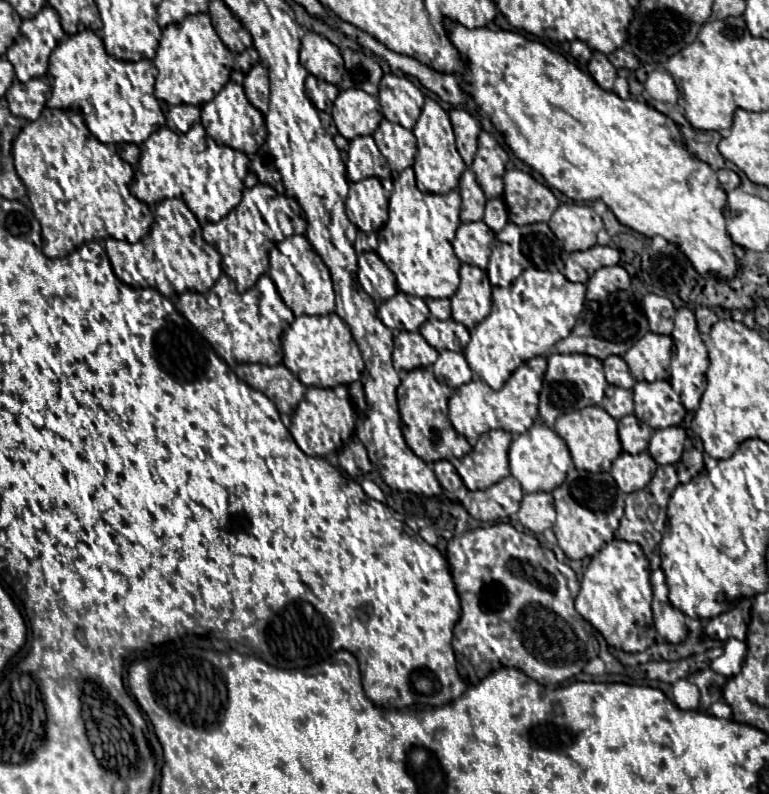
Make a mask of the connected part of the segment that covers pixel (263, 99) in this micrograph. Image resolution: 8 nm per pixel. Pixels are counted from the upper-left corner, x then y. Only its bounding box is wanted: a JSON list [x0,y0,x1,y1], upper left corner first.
[245,64,269,112]

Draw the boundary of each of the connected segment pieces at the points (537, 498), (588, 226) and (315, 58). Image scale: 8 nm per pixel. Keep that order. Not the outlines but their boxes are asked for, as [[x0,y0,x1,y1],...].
[[517,492,555,534],[549,204,603,252],[301,32,345,84]]

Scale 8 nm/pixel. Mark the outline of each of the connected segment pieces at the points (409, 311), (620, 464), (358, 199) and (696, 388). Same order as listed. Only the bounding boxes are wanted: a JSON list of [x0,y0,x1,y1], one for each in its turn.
[[379,292,429,330],[611,452,657,492],[346,178,393,232],[671,308,709,412]]

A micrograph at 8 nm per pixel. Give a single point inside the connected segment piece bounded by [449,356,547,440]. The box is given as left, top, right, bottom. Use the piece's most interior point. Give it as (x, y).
(474, 409)

